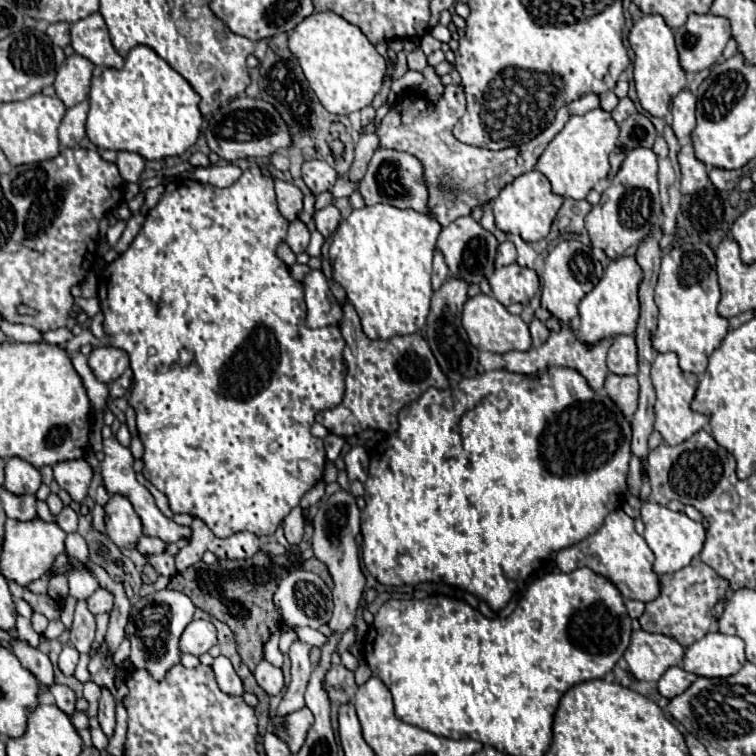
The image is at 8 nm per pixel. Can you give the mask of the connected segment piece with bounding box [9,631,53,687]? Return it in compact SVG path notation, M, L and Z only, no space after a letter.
M11 631L9 635L11 635L11 651L21 661L21 665L27 667L31 673L35 673L43 685L51 687L53 685L53 665L49 657L41 653L37 647L31 647L27 641L19 639L15 631Z

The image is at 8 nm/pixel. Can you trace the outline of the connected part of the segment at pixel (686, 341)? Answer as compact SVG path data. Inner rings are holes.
M689 243L687 247L673 247L663 255L659 281L655 287L655 303L659 307L659 327L653 335L653 347L659 353L673 351L679 355L683 371L703 375L709 363L709 355L721 345L729 331L729 319L717 313L721 299L715 253L705 243Z

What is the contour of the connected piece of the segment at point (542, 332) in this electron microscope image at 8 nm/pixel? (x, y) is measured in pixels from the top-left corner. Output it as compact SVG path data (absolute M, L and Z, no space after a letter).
M533 319L533 321L529 323L529 329L531 329L533 347L541 347L541 345L543 345L543 339L547 339L547 335L549 335L549 329L547 329L539 319Z

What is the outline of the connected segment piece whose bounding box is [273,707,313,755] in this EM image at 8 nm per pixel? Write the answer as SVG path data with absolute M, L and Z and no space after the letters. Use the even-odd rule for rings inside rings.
M303 707L303 711L295 711L295 715L287 715L287 719L273 717L275 735L279 735L289 745L291 755L295 755L303 745L303 739L307 737L311 723L313 723L313 715L311 711L307 711L307 707Z

